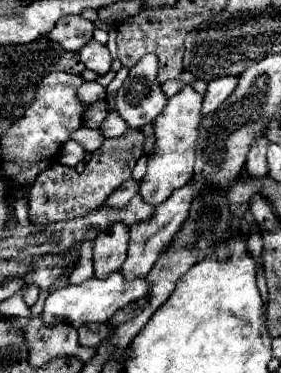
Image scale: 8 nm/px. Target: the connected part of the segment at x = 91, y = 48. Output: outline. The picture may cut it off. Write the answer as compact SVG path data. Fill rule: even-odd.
M92 39L92 41L88 41L78 53L80 53L82 63L84 63L88 69L98 71L100 75L104 75L104 73L110 71L110 61L112 61L112 57L110 57L110 51L106 49L106 45L102 45L102 43L98 43L98 41Z

